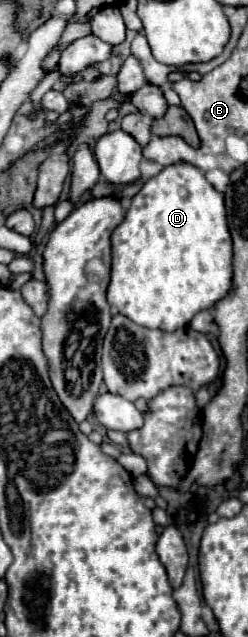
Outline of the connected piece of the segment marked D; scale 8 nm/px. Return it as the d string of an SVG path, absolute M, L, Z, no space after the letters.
M175 163L147 179L131 199L123 223L111 235L113 269L107 301L131 321L161 331L187 325L195 313L211 309L231 289L231 235L225 217L223 195L191 163Z

